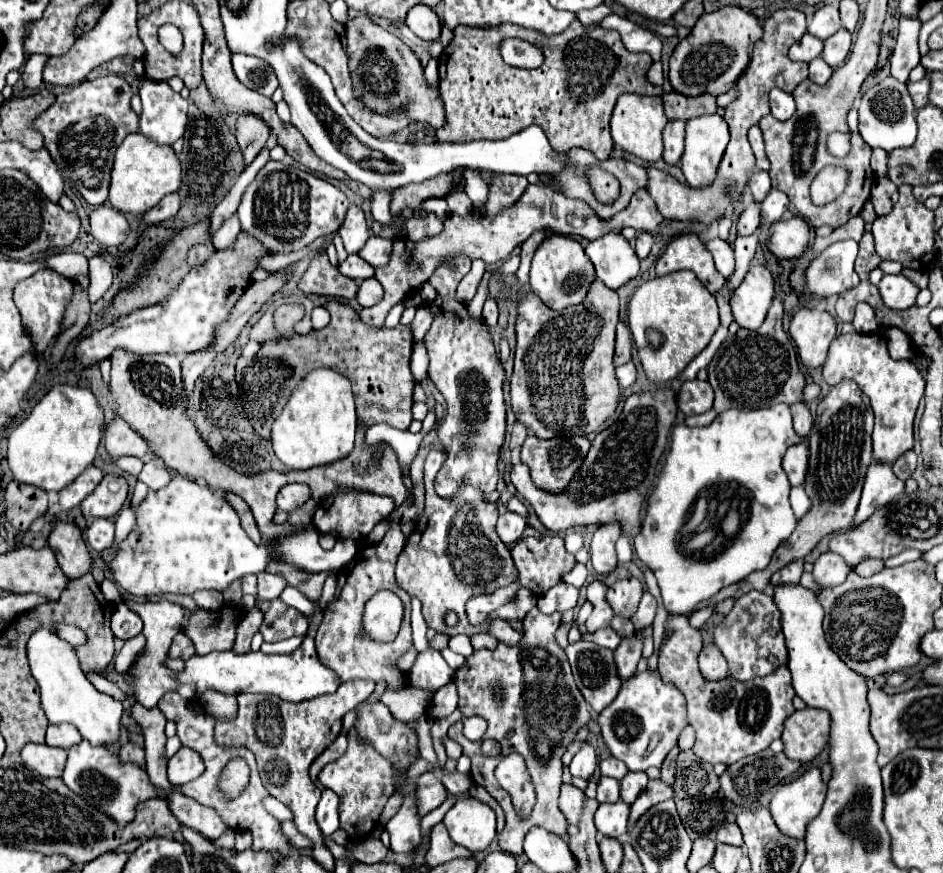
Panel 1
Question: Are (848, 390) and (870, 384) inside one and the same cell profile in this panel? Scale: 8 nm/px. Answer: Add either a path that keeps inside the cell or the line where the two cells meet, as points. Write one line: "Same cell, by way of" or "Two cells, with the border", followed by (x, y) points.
Two cells, with the border (828, 387), (837, 385), (845, 378), (850, 378), (858, 384), (858, 387), (865, 395), (868, 395), (875, 417), (875, 425), (871, 436), (872, 441)

